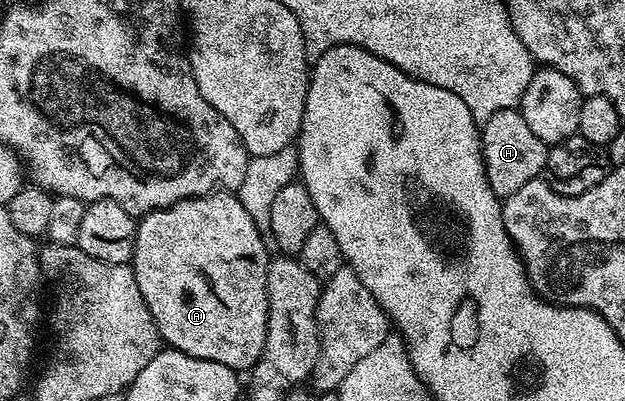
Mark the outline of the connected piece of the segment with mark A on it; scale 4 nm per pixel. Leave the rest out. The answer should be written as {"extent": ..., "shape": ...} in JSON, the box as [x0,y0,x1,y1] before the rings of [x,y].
{"extent":[132,192,272,372],"shape":[[[234,192],[185,198],[141,215],[134,232],[132,265],[140,296],[144,296],[148,312],[152,312],[159,339],[171,350],[224,364],[236,372],[253,370],[262,355],[268,320],[266,277],[272,254],[266,251],[266,242],[256,228],[256,220],[248,216],[248,208]]]}

